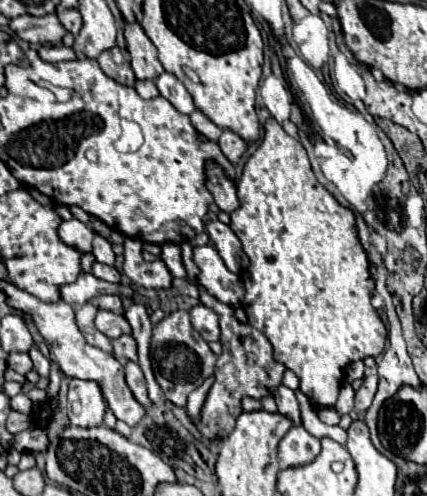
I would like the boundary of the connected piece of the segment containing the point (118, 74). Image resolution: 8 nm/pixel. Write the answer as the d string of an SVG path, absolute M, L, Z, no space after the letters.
M117 46L113 50L105 50L105 54L101 54L101 58L97 58L97 62L99 62L101 70L115 82L119 82L123 86L135 86L137 78L133 74L133 68Z

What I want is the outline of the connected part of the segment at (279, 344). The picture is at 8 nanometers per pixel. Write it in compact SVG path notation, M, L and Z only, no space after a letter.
M273 118L265 122L263 142L243 168L243 176L237 182L237 196L241 206L231 212L231 230L241 240L243 252L251 262L241 308L249 324L269 338L277 362L297 374L301 382L299 390L311 404L315 408L335 406L345 366L369 356L377 358L387 342L385 324L371 306L373 280L369 276L367 254L357 240L355 216L317 182L305 148L299 140L285 134Z

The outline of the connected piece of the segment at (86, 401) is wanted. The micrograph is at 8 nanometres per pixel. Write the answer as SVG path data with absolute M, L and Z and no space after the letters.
M69 380L67 400L72 407L69 412L71 424L79 428L97 428L103 424L107 404L95 382Z

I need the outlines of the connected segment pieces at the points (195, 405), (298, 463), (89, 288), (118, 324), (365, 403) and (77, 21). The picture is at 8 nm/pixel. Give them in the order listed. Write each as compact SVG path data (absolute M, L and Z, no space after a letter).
M207 378L197 390L193 390L193 394L189 394L189 398L187 398L187 412L189 412L189 416L197 422L199 420L199 410L201 410L201 406L203 406L203 402L205 402L205 396L207 396L207 392L209 392L209 388L211 388L211 384L213 384L213 378Z
M293 426L279 442L279 468L301 468L315 462L321 442L303 426Z
M81 272L73 284L59 286L61 300L65 300L67 304L79 304L79 306L101 294L119 294L119 292L121 292L121 284L109 284L85 272Z
M97 310L95 326L109 338L119 338L121 334L131 334L131 326L123 314L115 314L109 310Z
M369 372L363 378L361 388L355 392L355 412L359 414L359 418L363 418L363 414L369 410L369 406L373 402L373 396L377 392L377 382L379 382L379 376L373 374L373 372Z
M57 8L57 16L59 16L61 24L63 24L73 36L79 34L83 20L81 20L81 14L79 14L77 10L61 10L61 8Z

